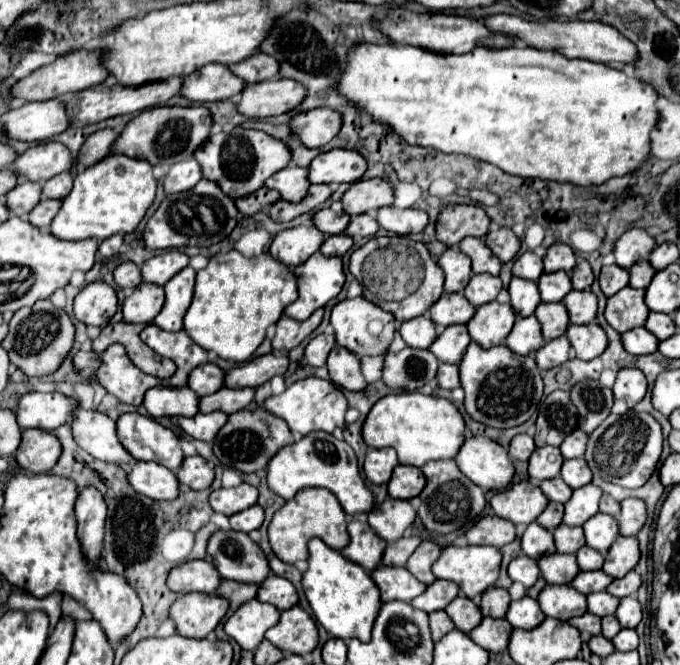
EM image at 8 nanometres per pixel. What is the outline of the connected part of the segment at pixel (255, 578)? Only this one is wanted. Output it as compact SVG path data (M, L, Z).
M215 532L209 540L207 552L207 558L227 580L261 584L265 578L273 574L261 546L253 542L245 532Z

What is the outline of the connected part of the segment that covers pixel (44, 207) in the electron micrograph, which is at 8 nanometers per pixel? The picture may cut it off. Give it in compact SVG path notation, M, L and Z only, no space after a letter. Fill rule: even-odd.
M41 200L37 208L29 214L29 222L35 224L37 228L47 228L51 226L51 220L57 216L61 208L61 200Z

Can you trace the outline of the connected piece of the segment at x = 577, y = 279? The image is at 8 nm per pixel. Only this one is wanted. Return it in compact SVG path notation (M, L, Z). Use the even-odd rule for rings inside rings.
M579 256L579 258L577 258L577 266L575 266L573 272L571 272L573 288L575 288L575 290L587 290L587 288L591 288L593 280L595 280L595 278L593 278L593 270L591 270L589 262Z

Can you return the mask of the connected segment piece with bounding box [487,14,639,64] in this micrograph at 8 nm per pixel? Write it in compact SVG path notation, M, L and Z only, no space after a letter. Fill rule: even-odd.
M497 14L487 18L487 28L495 32L505 32L513 36L515 40L523 40L527 46L543 48L543 50L555 50L567 58L583 58L591 62L617 62L617 64L635 64L639 60L639 52L631 40L627 40L623 34L619 34L615 28L599 22L581 22L581 20L567 20L567 22L527 22L519 16L507 16Z

